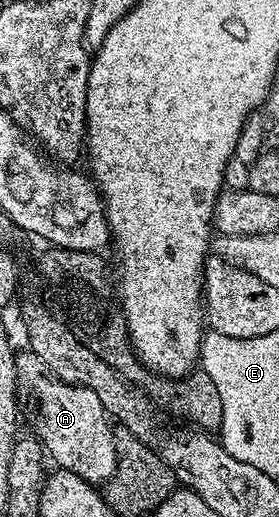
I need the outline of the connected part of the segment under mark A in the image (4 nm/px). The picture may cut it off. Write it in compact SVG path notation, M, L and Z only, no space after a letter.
M24 350L24 353L21 351L17 355L16 379L19 387L23 391L25 388L36 399L36 412L40 415L38 436L42 441L43 451L56 463L57 469L78 472L93 486L103 485L116 474L116 436L114 431L112 432L110 417L105 412L98 394L94 394L94 390L83 388L81 384L66 384L56 379L42 362L42 358L35 356L31 350Z

